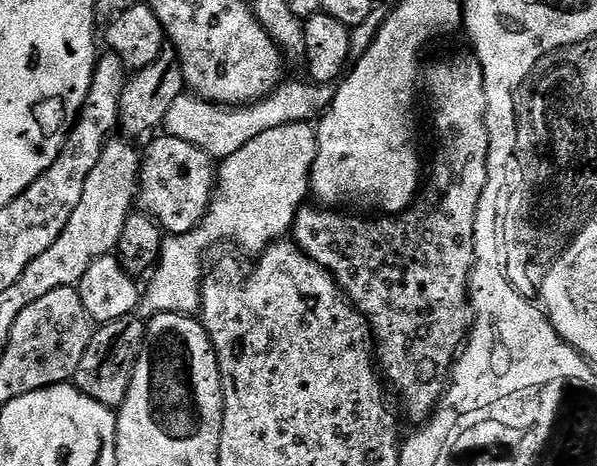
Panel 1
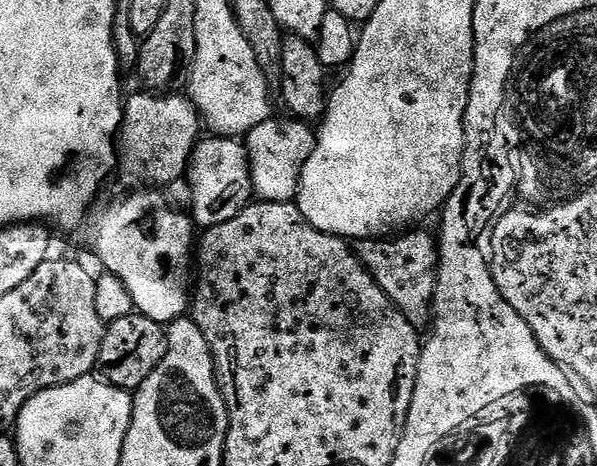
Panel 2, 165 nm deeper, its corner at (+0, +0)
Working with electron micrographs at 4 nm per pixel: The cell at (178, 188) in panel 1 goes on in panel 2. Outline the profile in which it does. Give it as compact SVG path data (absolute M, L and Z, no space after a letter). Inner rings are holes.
M205 135L196 141L196 149L188 159L186 182L193 188L190 215L199 227L201 224L201 229L230 222L230 218L237 216L254 196L247 147L230 136Z

